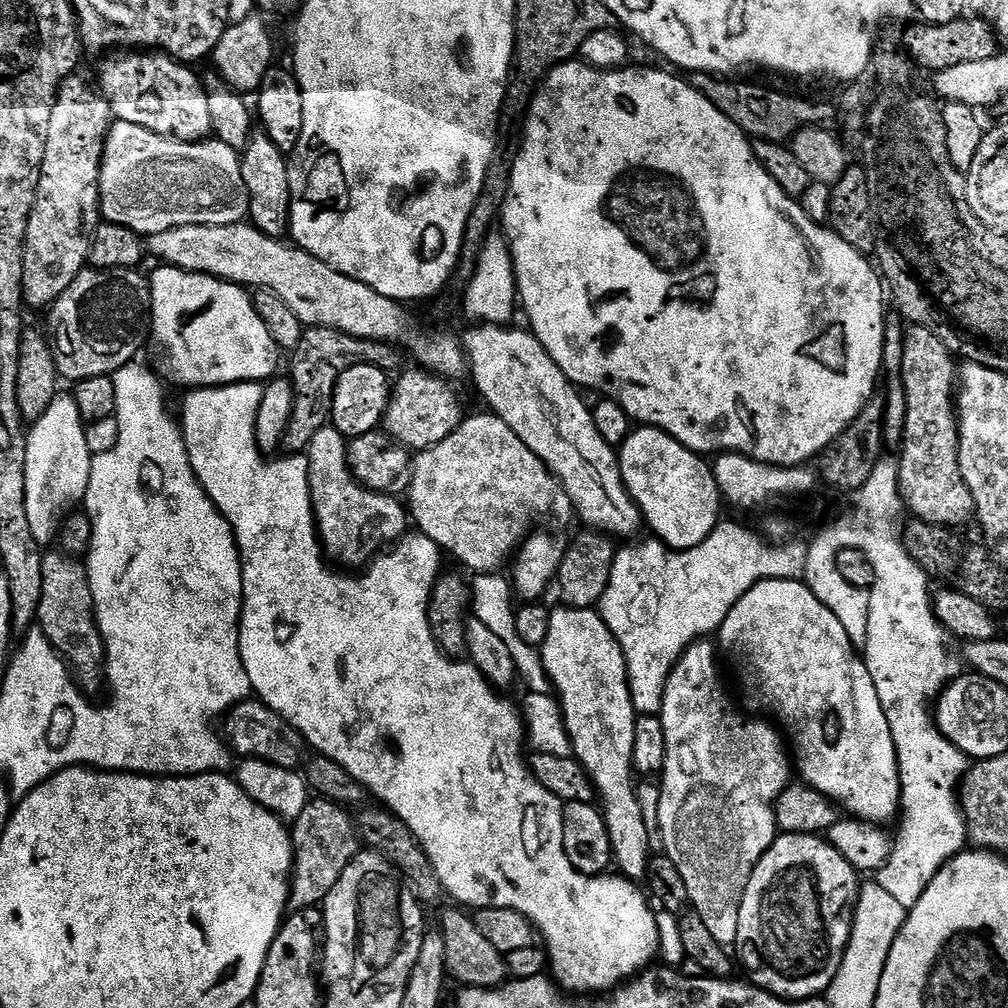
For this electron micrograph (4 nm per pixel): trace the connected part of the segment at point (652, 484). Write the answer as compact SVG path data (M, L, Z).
M640 426L619 445L618 455L626 490L632 495L632 501L639 506L643 523L652 527L651 535L655 539L678 552L685 552L706 542L708 535L722 519L722 497L713 465L709 461L707 464L704 461L707 459L701 453L690 451L686 446L682 446L682 442L678 442L660 428Z

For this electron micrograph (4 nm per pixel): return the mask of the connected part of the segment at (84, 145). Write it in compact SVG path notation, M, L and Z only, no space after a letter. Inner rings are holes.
M73 74L62 82L54 102L54 114L50 114L50 134L46 134L46 154L40 167L38 194L34 198L34 210L26 226L26 246L22 266L24 302L29 309L47 310L74 282L74 278L88 264L88 248L92 236L102 222L100 214L100 163L104 157L104 140L114 123L112 107L95 87L92 88Z

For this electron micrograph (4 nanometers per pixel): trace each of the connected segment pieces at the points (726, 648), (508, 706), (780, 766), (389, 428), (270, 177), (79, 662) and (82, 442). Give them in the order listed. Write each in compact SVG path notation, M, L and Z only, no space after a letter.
M760 580L737 604L726 614L718 633L718 648L728 655L728 660L734 667L740 668L740 680L744 683L744 692L760 708L773 712L780 719L779 727L786 733L790 741L791 751L800 759L800 772L803 783L818 790L829 800L835 802L849 817L866 820L869 824L883 825L897 815L900 810L900 767L896 761L894 738L890 734L890 726L886 722L886 714L882 714L882 702L878 702L878 690L874 690L874 682L868 673L868 667L858 655L857 649L851 644L842 623L835 614L826 607L800 580Z
M249 382L249 383L246 383L246 384L229 384L229 385L227 385L227 386L221 386L221 387L218 387L218 388L214 388L214 389L211 389L211 390L192 390L192 391L189 391L189 392L188 392L188 393L187 393L187 395L185 395L185 396L188 396L188 397L186 397L186 398L185 398L185 400L184 400L184 413L182 413L182 414L181 414L181 413L179 413L179 416L178 416L178 423L179 423L179 425L180 425L180 427L181 427L181 429L182 429L182 431L183 431L183 434L184 434L184 441L185 441L185 442L186 442L186 446L187 446L187 447L188 447L188 460L189 460L189 461L190 461L190 462L191 462L191 464L192 464L192 469L193 469L193 470L194 470L194 474L195 474L195 475L196 475L196 476L197 476L197 477L198 477L198 479L200 479L200 484L201 484L201 486L202 486L202 487L203 487L203 488L204 488L204 489L205 489L205 490L206 490L206 494L207 494L207 495L208 495L208 497L209 497L209 498L210 498L210 499L211 499L211 500L212 500L212 501L213 501L213 502L214 502L214 506L215 506L215 507L216 507L216 509L217 509L217 510L218 510L218 511L220 511L220 513L221 513L221 514L223 514L223 516L224 516L224 517L225 517L225 518L226 518L226 522L230 522L230 526L231 526L231 527L232 527L232 533L233 533L233 534L234 534L234 538L235 538L235 539L236 539L236 545L237 545L237 546L238 546L238 550L239 550L239 551L240 551L240 565L241 565L241 566L242 566L242 567L244 567L244 569L243 569L243 570L242 570L242 590L243 590L243 591L244 591L244 605L242 605L242 607L241 607L241 608L240 608L240 657L241 657L241 658L242 658L242 666L246 666L246 674L247 674L247 675L248 675L248 677L249 677L249 678L250 678L250 682L251 682L251 683L252 683L252 692L253 692L253 693L255 693L255 695L256 695L256 696L257 696L257 697L258 697L258 699L259 699L259 700L260 700L260 701L261 701L261 702L262 702L262 703L263 703L263 704L264 704L264 705L265 705L265 706L266 706L266 707L267 707L267 708L269 708L269 709L270 709L270 710L274 710L274 711L275 711L275 712L277 712L277 714L279 714L279 715L280 715L280 716L281 716L281 717L282 717L282 718L286 718L286 722L290 722L290 726L294 726L294 727L295 727L295 728L296 728L296 729L298 729L298 731L299 731L299 732L300 732L300 735L301 735L301 736L303 736L303 737L304 737L304 739L305 739L305 741L307 741L307 743L308 743L308 744L309 744L309 745L311 745L311 747L312 747L312 744L313 744L313 746L314 746L314 747L316 747L316 748L313 748L313 749L315 749L315 751L316 751L316 752L317 752L317 753L319 753L319 755L321 755L321 756L325 756L325 757L326 757L326 758L330 758L330 759L331 759L331 760L333 760L333 761L334 761L334 762L338 762L338 766L342 766L342 767L343 767L343 768L344 768L344 769L346 769L346 770L347 770L347 772L349 772L349 774L350 774L350 775L352 775L352 777L354 777L354 778L355 778L355 779L356 779L356 780L357 780L357 782L359 782L359 784L360 784L360 785L362 785L362 787L364 787L364 788L365 788L365 789L366 789L366 790L367 790L367 791L368 791L368 792L369 792L369 793L371 793L371 795L372 795L372 792L373 792L373 794L374 794L374 795L376 795L376 796L377 796L377 798L378 798L378 799L380 799L380 800L377 800L377 801L379 801L379 803L380 803L380 804L381 804L381 805L383 805L383 807L385 807L385 808L387 808L387 809L388 809L388 811L389 811L389 812L391 812L391 813L392 813L392 815L394 815L394 816L396 816L396 817L398 817L398 819L399 819L399 820L401 820L401 821L402 821L402 822L406 822L406 826L410 826L410 830L411 830L411 831L412 831L412 833L413 833L413 834L414 834L414 838L418 838L418 842L419 842L419 843L420 843L420 845L421 845L421 846L422 846L422 850L426 850L426 854L427 854L427 855L428 855L428 857L429 857L429 858L430 858L430 862L434 862L434 870L438 870L438 878L439 878L439 879L440 879L440 887L441 887L441 889L443 889L443 891L444 891L444 892L445 892L445 893L447 893L447 895L448 895L448 892L449 892L449 894L450 894L450 895L452 895L452 896L453 896L453 898L454 898L454 899L456 899L456 900L457 900L457 901L456 901L456 900L453 900L453 901L455 901L455 903L456 903L456 904L457 904L457 905L460 905L460 906L467 906L467 907L468 907L468 908L469 908L469 909L472 909L472 910L475 910L475 909L478 909L478 908L489 908L489 907L490 907L490 906L498 906L498 907L499 907L499 908L505 908L505 909L506 909L506 910L518 910L518 914L522 914L522 915L523 915L523 916L525 916L525 917L526 917L526 918L530 918L530 922L531 922L531 923L532 923L532 925L534 925L534 927L535 927L535 928L536 928L536 931L537 931L537 933L538 933L538 936L539 936L539 939L540 939L540 940L541 940L541 941L542 941L542 944L543 944L543 947L544 947L544 948L545 948L545 949L546 949L546 956L547 956L547 959L548 959L548 960L549 960L549 961L550 961L550 972L551 972L551 968L552 968L552 972L553 972L553 973L552 973L552 972L551 972L551 975L552 975L552 976L553 976L553 977L555 977L555 979L556 979L556 980L557 980L557 981L558 981L558 984L559 984L559 987L560 987L560 988L561 988L561 989L563 989L563 991L564 991L564 992L565 992L565 993L568 993L568 994L592 994L592 993L588 993L588 992L600 992L600 993L596 993L596 994L604 994L604 993L607 993L607 992L608 992L608 991L609 991L609 990L612 990L612 989L615 989L615 988L616 988L616 987L617 987L617 986L620 986L620 985L623 985L623 984L624 984L624 983L625 983L625 981L627 981L627 980L628 980L628 979L629 979L629 978L632 978L632 977L635 977L635 976L636 976L636 975L637 975L637 974L639 974L639 973L641 973L641 972L643 972L643 971L645 971L645 969L647 969L647 968L648 968L648 967L649 967L649 965L651 965L651 964L652 964L652 963L653 963L653 961L655 961L655 960L652 960L652 959L654 959L654 958L655 958L655 956L656 956L656 951L658 951L658 950L659 950L659 948L660 948L660 928L659 928L659 926L658 926L658 925L656 925L656 916L655 916L655 914L654 914L654 913L652 913L652 912L651 912L651 910L650 910L650 909L648 909L648 900L649 900L649 897L648 897L648 896L647 896L647 895L645 895L645 896L646 896L646 897L644 897L644 896L643 896L643 894L642 894L642 893L640 893L640 892L639 892L639 890L638 890L638 889L636 889L636 888L639 888L639 887L637 887L637 885L636 885L636 884L635 884L635 883L633 883L633 881L631 881L631 880L629 880L629 879L627 879L627 878L625 878L625 877L624 877L624 876L623 876L623 875L620 875L620 874L615 874L615 875L616 875L616 876L612 876L612 875L613 875L613 874L601 874L601 875L598 875L598 876L587 876L587 875L586 875L586 874L582 874L582 873L581 873L581 872L577 872L577 871L576 871L576 867L574 867L574 866L573 866L573 865L572 865L572 863L571 863L571 862L570 862L570 858L566 858L566 850L565 850L565 849L564 849L564 804L563 804L563 803L562 803L562 801L560 801L560 800L559 800L559 798L558 798L558 797L556 797L556 796L555 796L555 795L554 795L554 794L550 794L550 790L546 790L546 786L542 786L542 785L541 785L541 784L539 784L539 783L538 783L538 781L536 781L536 779L535 779L535 778L534 778L534 774L533 774L533 773L532 773L532 770L531 770L531 767L530 767L530 764L529 764L529 761L528 761L528 760L527 760L527 759L526 759L526 752L525 752L525 756L524 756L524 748L525 748L525 745L524 745L524 743L525 743L525 740L526 740L526 727L525 727L525 722L524 722L524 718L523 718L523 715L522 715L522 713L521 713L521 709L520 709L520 708L519 708L519 707L517 707L517 705L516 705L516 704L514 704L514 705L512 705L512 704L511 704L511 702L510 702L510 701L508 701L508 700L507 700L507 698L506 698L506 697L504 697L504 696L507 696L507 695L504 695L504 694L501 694L501 693L500 693L500 692L499 692L499 691L496 691L496 690L494 690L494 688L493 688L493 685L491 685L491 684L489 684L489 683L488 683L488 680L487 680L487 679L486 679L486 678L485 678L485 676L483 676L483 674L482 674L482 673L481 673L481 672L479 672L479 671L478 671L478 669L476 669L476 665L475 665L475 664L473 664L473 663L471 663L471 662L453 662L453 661L452 661L452 660L451 660L451 659L449 659L449 657L447 657L447 656L445 656L445 655L444 655L444 653L443 653L443 652L441 652L441 650L440 650L440 648L439 648L439 647L438 647L438 645L436 645L436 643L435 643L435 642L434 642L434 638L433 638L433 637L432 637L432 635L431 635L431 634L430 634L430 626L429 626L429 625L428 625L428 597L429 597L429 596L431 596L431 594L432 594L432 588L433 588L433 587L434 587L434 585L435 585L435 584L436 584L436 582L437 582L437 580L439 580L439 579L440 579L440 577L441 577L441 575L442 575L442 569L440 569L440 556L441 556L441 557L442 557L442 549L441 549L441 548L440 548L440 547L438 547L438 545L436 545L436 544L435 544L435 542L434 542L434 541L432 541L432 539L430 539L430 538L429 538L429 537L428 537L428 536L425 536L425 535L424 535L424 533L423 533L423 532L421 532L421 531L419 531L419 530L412 530L412 531L409 531L409 532L408 532L408 533L407 533L407 534L406 534L406 535L404 535L404 537L402 537L402 538L401 538L401 539L400 539L400 540L397 540L397 541L396 541L396 543L395 543L395 544L393 544L393 545L391 545L391 547L389 547L389 548L388 548L388 549L387 549L387 550L385 550L385 551L383 551L383 552L381 552L381 553L380 553L380 555L379 555L379 556L377 556L377 557L376 557L376 559L375 559L375 560L373 560L373 561L372 561L372 563L371 563L371 564L369 564L369 565L367 565L367 567L365 567L365 568L364 568L364 569L363 569L363 571L361 571L361 572L360 572L360 573L359 573L359 574L345 574L345 573L344 573L344 572L343 572L343 571L340 571L340 572L341 572L341 573L340 573L340 572L336 572L336 573L332 573L332 572L331 572L331 570L330 570L330 569L328 569L328 568L327 568L327 566L328 566L328 567L329 567L329 565L328 565L328 564L327 564L327 563L326 563L326 557L325 557L325 555L324 555L324 553L323 553L323 551L322 551L322 545L321 545L321 543L320 543L320 538L319 538L319 535L318 535L318 533L317 533L317 530L316 530L316 514L315 514L315 512L313 512L313 511L312 511L312 491L311 491L311 490L310 490L310 486L309 486L309 485L308 485L308 458L307 458L307 455L304 455L304 454L284 454L284 455L281 455L281 456L280 456L280 457L279 457L279 458L266 458L266 456L265 456L265 453L263 453L263 452L261 452L261 451L260 451L260 448L259 448L259 447L258 447L258 446L257 446L257 444L256 444L256 415L257 415L257 414L258 414L258 406L259 406L259 405L260 405L260 403L261 403L261 402L262 402L262 394L263 394L263 393L264 393L264 390L263 390L263 387L261 387L261 385L260 385L260 384L259 384L259 383L256 383L256 382Z
M711 639L697 640L684 649L680 661L668 675L659 715L666 730L666 762L656 816L660 819L663 851L670 862L678 866L682 882L686 882L691 911L700 915L710 929L710 935L719 944L732 946L738 938L738 914L742 910L742 898L754 874L754 866L758 866L762 854L766 854L778 835L774 805L790 782L790 752L785 737L775 727L772 729L764 720L751 720L736 709L735 702L728 697L720 681L716 656L718 648Z
M427 370L408 371L401 371L395 377L392 401L388 403L382 428L399 444L405 444L413 453L419 454L438 446L442 438L450 438L466 419L466 411L460 405L459 394L452 389L455 387L445 377Z
M263 130L253 131L248 144L242 150L240 165L246 190L250 194L247 219L257 230L267 236L284 238L289 235L288 215L290 214L290 178L288 177L289 157L274 146Z
M58 550L45 553L37 623L52 647L71 667L77 666L80 673L86 673L90 665L104 660L104 640L96 624L87 567L75 557Z
M56 395L50 410L31 425L26 446L26 518L42 546L59 537L64 517L83 505L88 489L90 453L84 433L86 425L78 414L75 395L64 395Z

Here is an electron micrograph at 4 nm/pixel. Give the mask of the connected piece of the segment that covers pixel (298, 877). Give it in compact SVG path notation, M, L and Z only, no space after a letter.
M323 798L309 799L306 810L291 821L292 879L288 890L288 908L292 912L323 905L325 898L338 886L342 870L362 851L362 841L355 819L341 805Z

